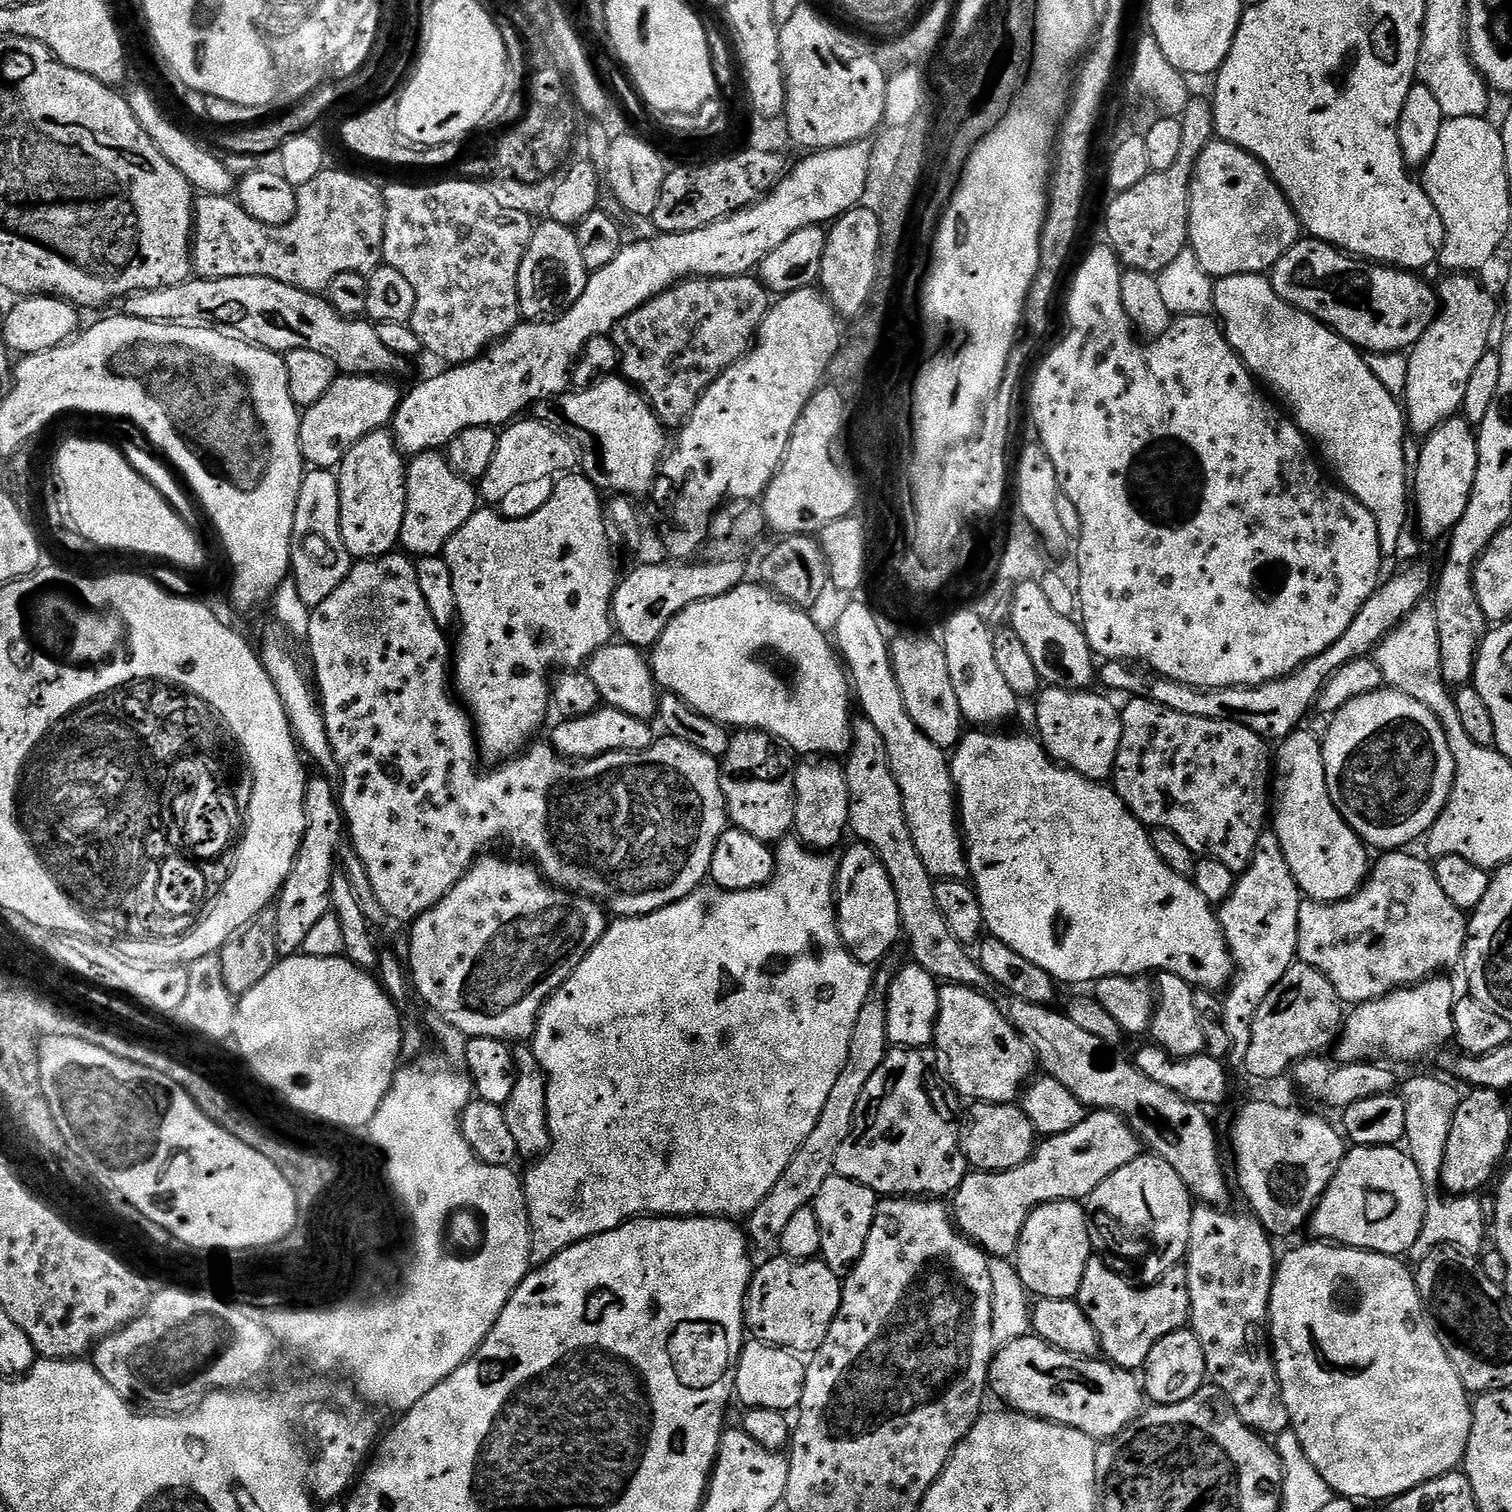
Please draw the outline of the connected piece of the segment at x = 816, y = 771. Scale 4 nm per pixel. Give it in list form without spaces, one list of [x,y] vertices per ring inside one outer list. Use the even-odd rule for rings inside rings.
[[[824,758],[819,762],[797,763],[794,790],[796,791],[796,805],[794,806],[795,839],[799,840],[804,847],[821,854],[828,854],[836,850],[832,848],[838,847],[844,832],[846,836],[849,831],[850,798],[848,797],[843,767],[832,758]]]

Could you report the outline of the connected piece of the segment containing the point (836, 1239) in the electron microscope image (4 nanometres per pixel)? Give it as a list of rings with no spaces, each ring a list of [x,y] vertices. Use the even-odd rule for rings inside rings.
[[[835,1174],[826,1178],[822,1190],[818,1190],[818,1198],[814,1207],[818,1214],[818,1230],[822,1230],[820,1256],[824,1264],[830,1266],[830,1270],[834,1270],[837,1274],[847,1273],[856,1265],[858,1258],[862,1258],[862,1250],[866,1250],[866,1238],[870,1238],[870,1226],[874,1226],[877,1203],[878,1197],[874,1190],[870,1190],[850,1178],[842,1178]]]

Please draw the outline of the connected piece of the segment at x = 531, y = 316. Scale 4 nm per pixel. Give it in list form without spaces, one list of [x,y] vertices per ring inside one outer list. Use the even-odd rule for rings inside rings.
[[[545,222],[541,228],[539,225],[533,231],[532,241],[518,270],[518,302],[521,317],[528,322],[555,317],[574,302],[578,302],[578,298],[582,298],[589,275],[586,262],[582,262],[575,231],[566,224]]]

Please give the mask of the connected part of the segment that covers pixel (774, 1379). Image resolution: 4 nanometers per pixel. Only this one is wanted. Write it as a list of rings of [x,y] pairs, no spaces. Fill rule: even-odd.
[[[760,1340],[745,1343],[736,1367],[735,1399],[748,1410],[765,1408],[791,1413],[800,1407],[805,1367],[805,1361],[786,1348],[775,1348],[773,1344],[764,1344]]]

